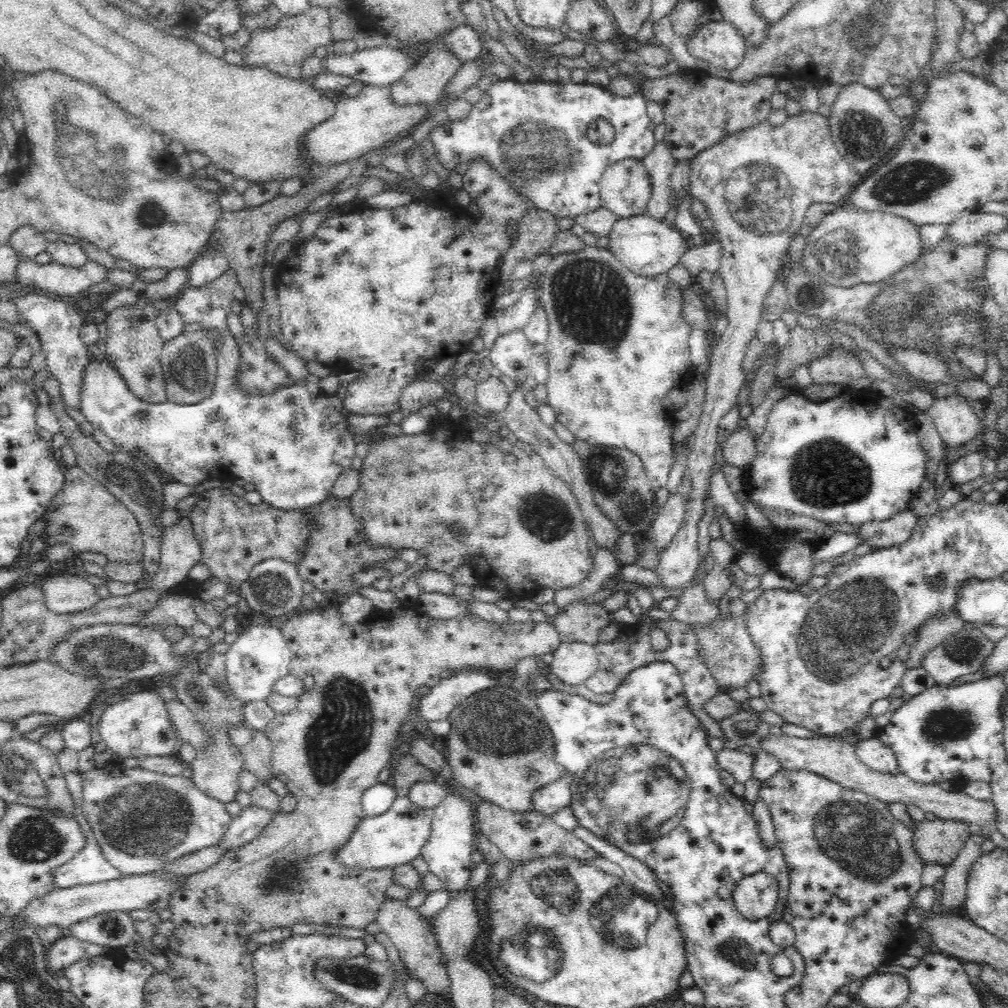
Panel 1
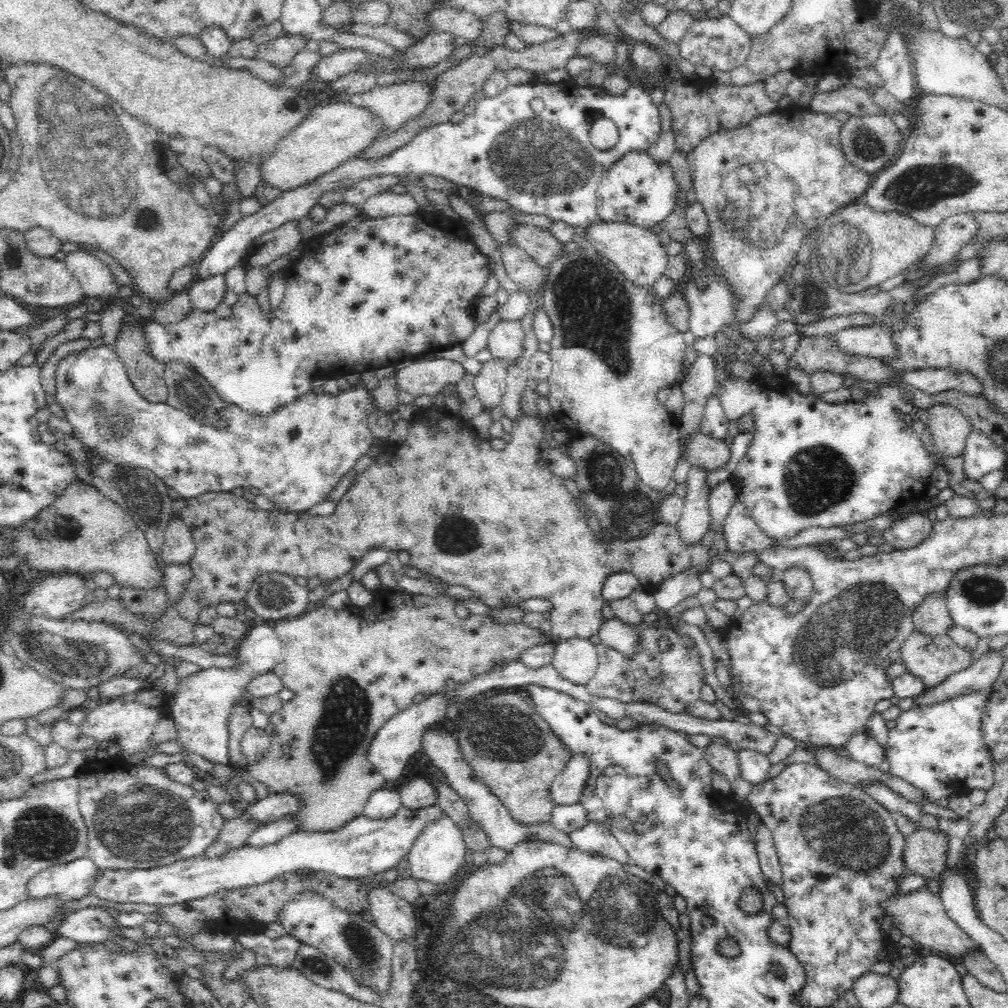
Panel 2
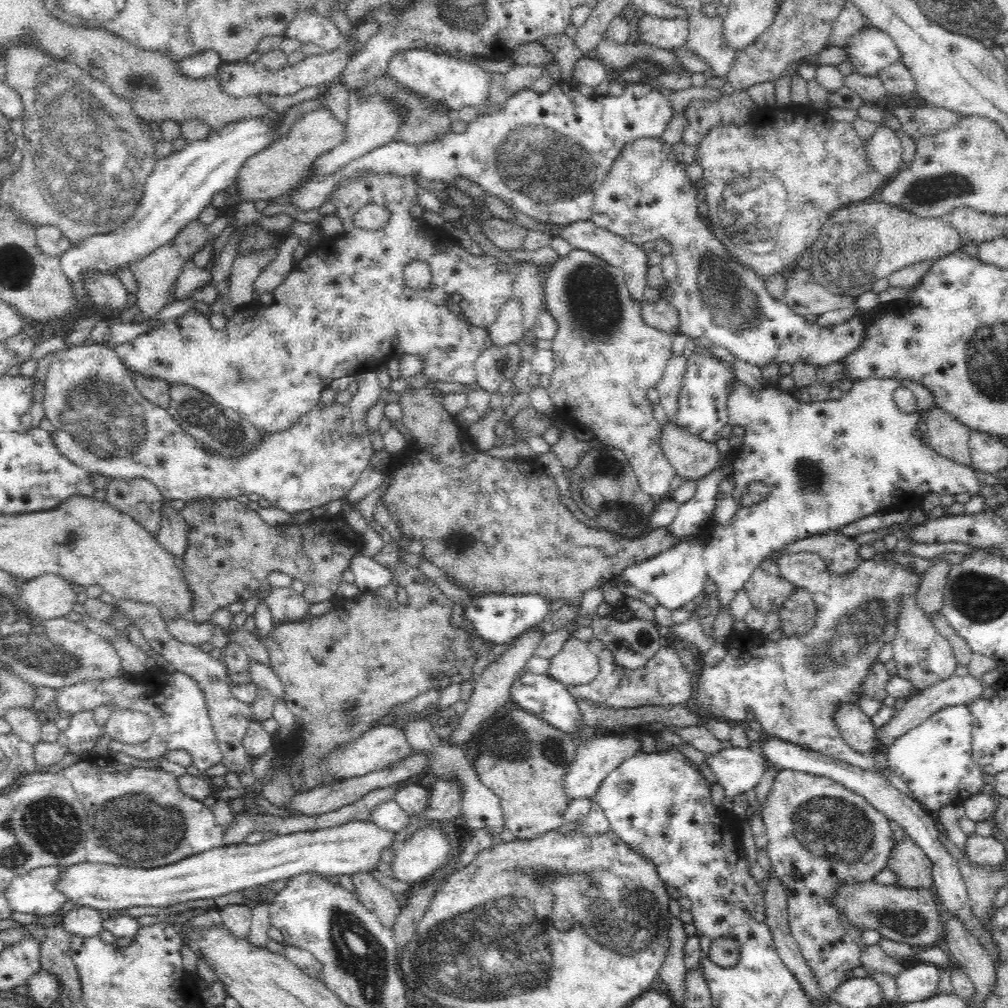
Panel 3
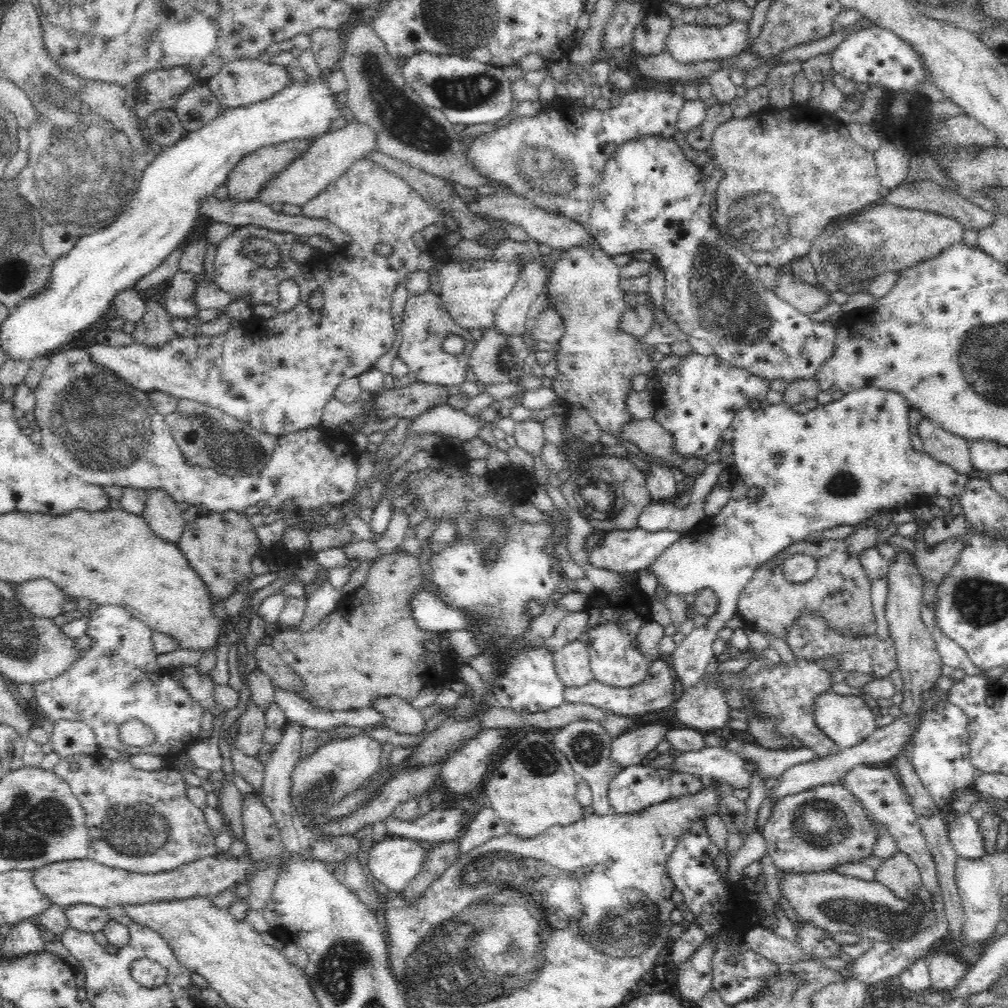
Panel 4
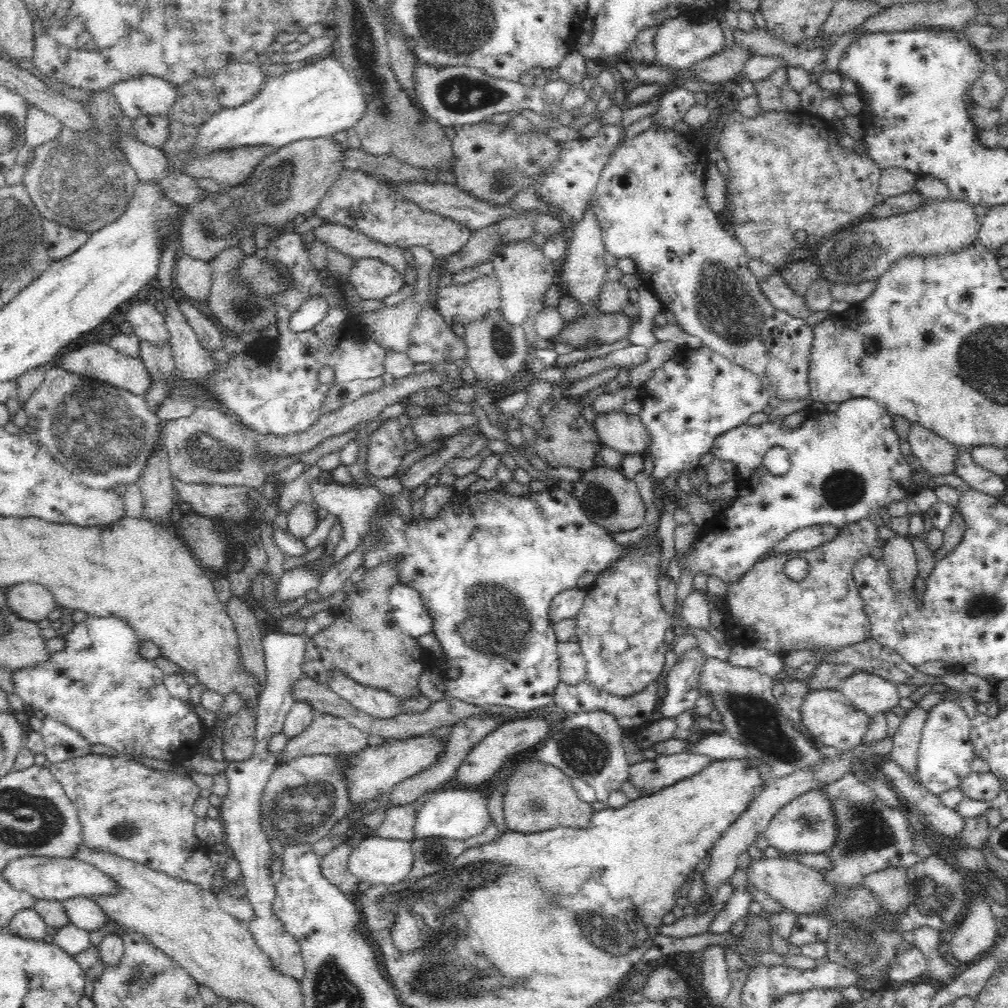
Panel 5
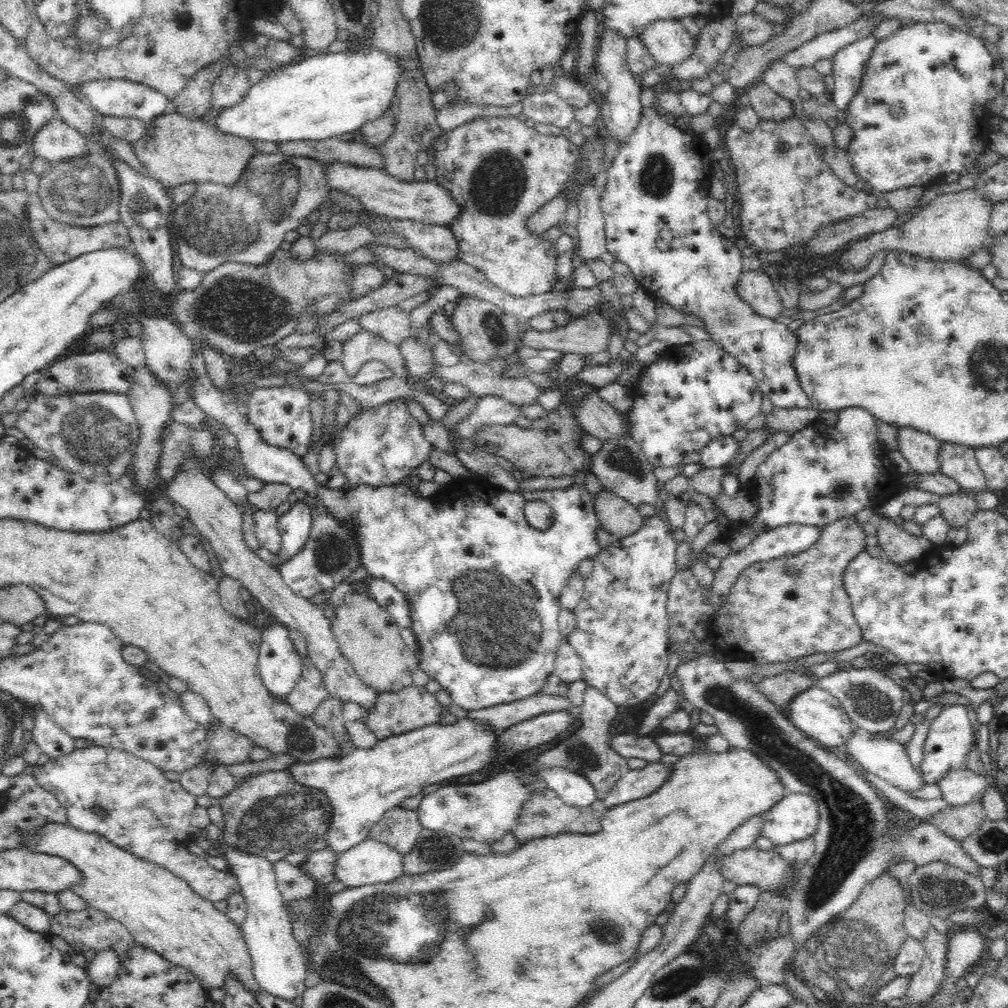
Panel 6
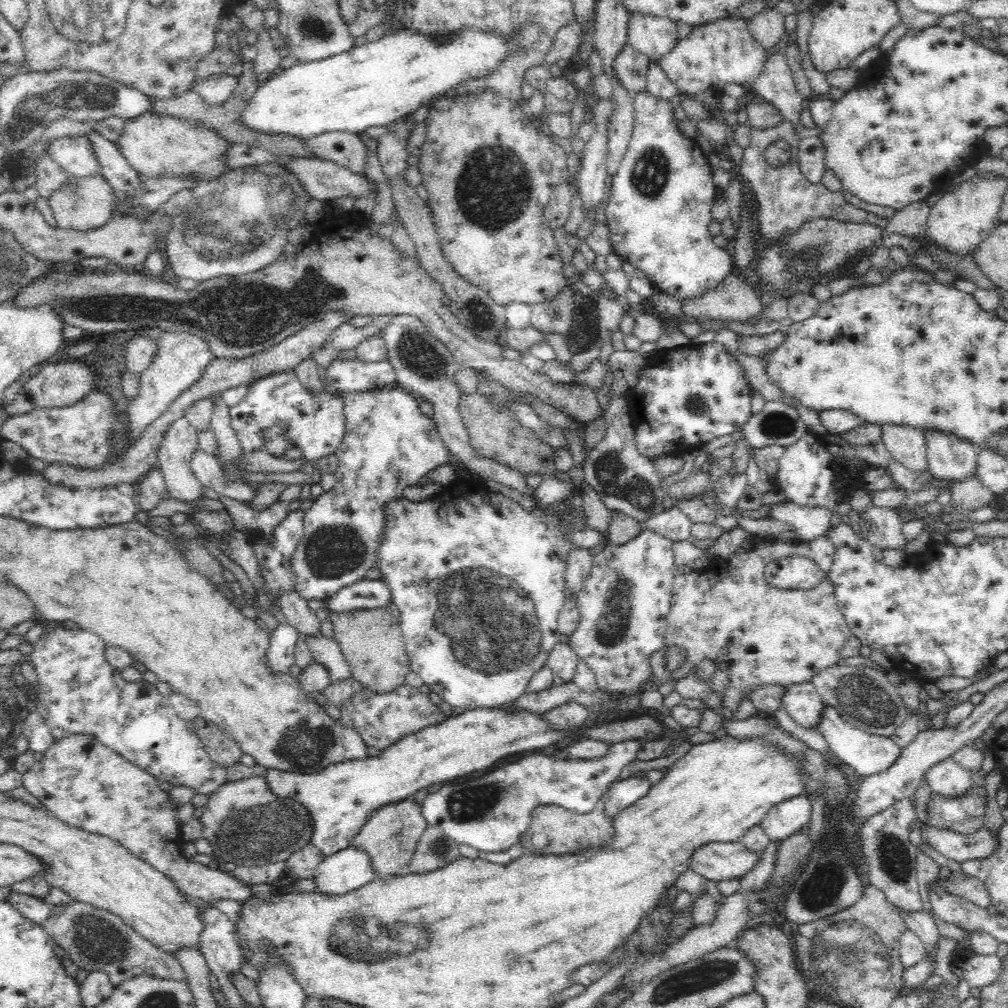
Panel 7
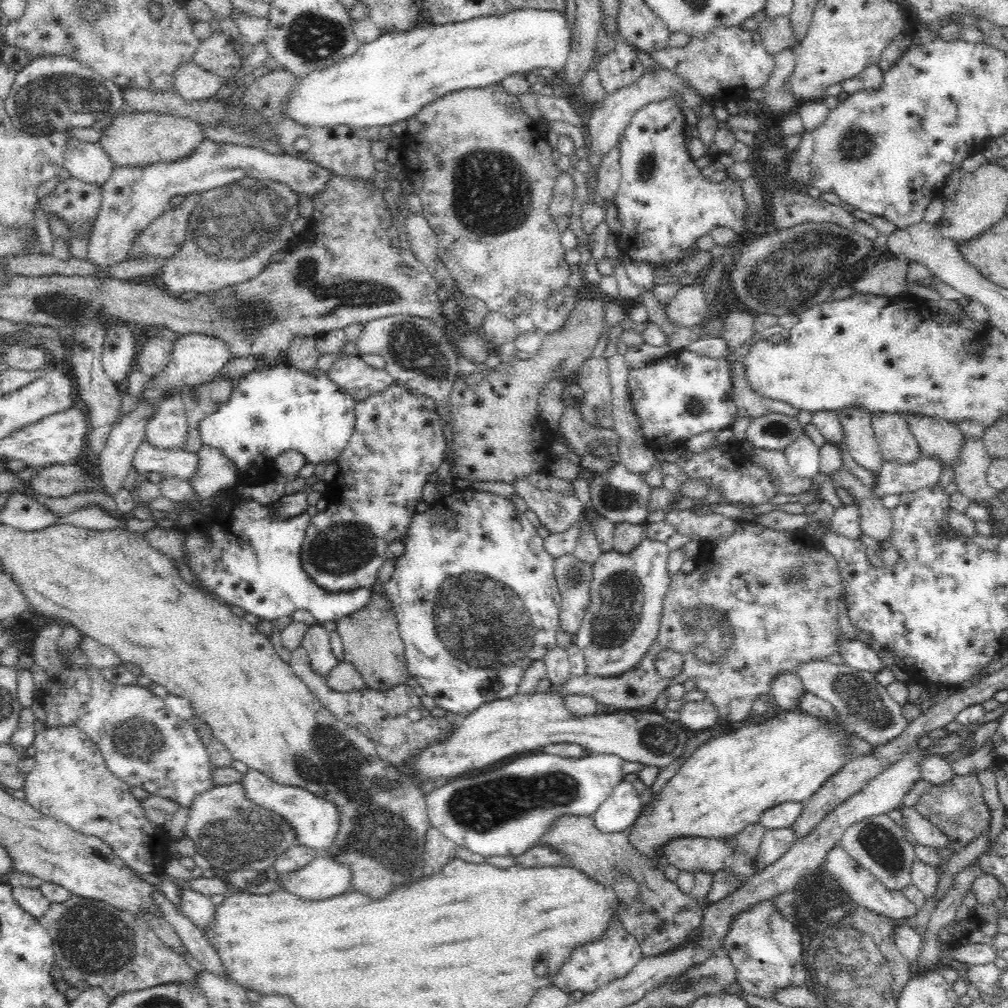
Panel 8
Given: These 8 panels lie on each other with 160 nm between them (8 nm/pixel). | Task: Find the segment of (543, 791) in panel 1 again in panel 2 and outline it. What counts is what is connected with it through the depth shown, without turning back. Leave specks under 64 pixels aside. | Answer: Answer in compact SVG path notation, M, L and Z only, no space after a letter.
M571 755L564 771L550 786L550 798L555 805L568 806L580 802L580 794L591 774L588 755Z

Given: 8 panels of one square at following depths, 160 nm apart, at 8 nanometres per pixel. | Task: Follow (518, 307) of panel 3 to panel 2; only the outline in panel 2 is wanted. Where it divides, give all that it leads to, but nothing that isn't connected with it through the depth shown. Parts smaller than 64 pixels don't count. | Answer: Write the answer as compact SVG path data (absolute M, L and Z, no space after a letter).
M502 319L489 332L487 347L493 357L510 366L522 354L524 339L525 330L521 321Z

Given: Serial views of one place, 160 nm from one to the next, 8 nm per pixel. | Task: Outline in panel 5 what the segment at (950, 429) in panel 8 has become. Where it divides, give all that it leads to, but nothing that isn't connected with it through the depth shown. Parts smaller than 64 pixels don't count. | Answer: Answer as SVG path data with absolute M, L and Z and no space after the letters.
M958 447L953 473L960 476L970 488L994 497L1006 494L1007 488L1001 476L978 466L970 449Z

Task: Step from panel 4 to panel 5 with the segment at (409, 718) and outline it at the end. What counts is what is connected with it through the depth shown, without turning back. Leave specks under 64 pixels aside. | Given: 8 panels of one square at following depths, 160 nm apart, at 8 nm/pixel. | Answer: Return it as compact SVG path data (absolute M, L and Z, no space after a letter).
M328 673L327 686L338 697L346 699L354 708L370 716L385 719L402 713L400 697L386 690L378 690L348 678L344 673Z

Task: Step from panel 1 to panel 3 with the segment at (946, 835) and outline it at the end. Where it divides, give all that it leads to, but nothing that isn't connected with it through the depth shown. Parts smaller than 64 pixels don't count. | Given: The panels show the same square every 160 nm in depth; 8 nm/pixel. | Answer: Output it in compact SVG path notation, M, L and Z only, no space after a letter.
M910 837L892 847L887 867L897 876L900 887L928 889L933 884L933 862Z

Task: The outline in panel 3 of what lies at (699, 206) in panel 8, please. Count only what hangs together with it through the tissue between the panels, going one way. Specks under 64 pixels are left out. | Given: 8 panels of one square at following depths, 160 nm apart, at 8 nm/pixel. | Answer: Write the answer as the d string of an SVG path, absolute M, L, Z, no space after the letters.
M660 137L639 138L638 140L632 141L627 146L624 146L624 150L620 152L620 155L618 158L616 158L614 164L612 164L609 174L604 178L604 182L601 184L598 190L596 190L594 204L589 220L592 221L596 226L609 230L610 232L625 238L628 242L637 244L638 246L643 245L645 242L650 242L651 240L658 240L658 238L668 240L668 244L671 246L670 254L676 260L678 272L676 272L676 277L663 287L662 297L664 297L665 300L678 311L678 330L691 338L708 338L708 340L711 340L714 344L717 344L717 346L727 348L730 351L730 354L737 359L744 360L744 362L750 362L750 364L754 364L754 366L759 366L760 368L762 368L762 366L768 366L768 364L784 364L784 362L787 362L790 364L790 366L794 366L796 362L800 361L807 362L812 366L823 367L828 366L828 364L841 361L844 357L847 357L848 354L853 353L854 350L860 346L860 343L863 343L866 335L864 334L865 328L864 323L861 320L861 316L849 318L843 324L829 325L824 327L818 325L818 323L808 323L803 316L792 312L792 309L790 309L790 307L780 299L773 298L768 293L768 289L765 287L765 280L762 279L762 277L758 277L758 275L756 275L756 271L740 263L740 261L738 261L734 255L730 255L728 249L726 249L726 245L720 242L716 236L714 236L714 233L712 233L712 231L709 229L709 223L706 218L702 217L702 215L698 213L698 206L700 206L701 199L702 194L700 187L690 181L690 178L686 173L686 166L682 164L682 162L678 161L673 148L664 143Z

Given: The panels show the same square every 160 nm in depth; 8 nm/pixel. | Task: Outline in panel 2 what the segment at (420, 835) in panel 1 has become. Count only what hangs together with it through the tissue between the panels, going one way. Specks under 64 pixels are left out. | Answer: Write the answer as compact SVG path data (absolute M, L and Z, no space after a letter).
M438 804L420 810L401 806L392 818L372 819L362 814L334 832L298 830L262 847L241 846L222 858L200 855L151 869L100 869L92 881L89 894L108 902L136 902L158 907L204 898L220 890L264 884L281 874L297 870L315 870L340 878L364 878L401 866L400 861L404 856L406 858L422 829L444 814Z

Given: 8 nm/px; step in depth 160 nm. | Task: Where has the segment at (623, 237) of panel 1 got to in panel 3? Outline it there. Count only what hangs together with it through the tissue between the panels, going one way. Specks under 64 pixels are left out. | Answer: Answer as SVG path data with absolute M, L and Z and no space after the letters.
M576 220L569 225L554 225L550 226L550 236L553 238L563 238L570 243L572 248L578 250L586 250L596 257L608 262L612 266L616 266L625 272L625 281L627 290L631 295L632 300L640 303L643 302L644 290L647 286L647 270L650 268L647 263L648 254L642 249L642 245L632 244L625 238L610 232L604 228L596 226L592 221Z

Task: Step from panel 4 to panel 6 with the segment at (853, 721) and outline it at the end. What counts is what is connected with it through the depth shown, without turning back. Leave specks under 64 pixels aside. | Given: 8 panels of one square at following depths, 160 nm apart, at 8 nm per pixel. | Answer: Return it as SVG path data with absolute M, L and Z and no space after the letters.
M818 686L810 687L794 696L788 704L786 715L802 732L814 739L821 747L838 752L842 751L843 744L858 729L848 718L838 699Z

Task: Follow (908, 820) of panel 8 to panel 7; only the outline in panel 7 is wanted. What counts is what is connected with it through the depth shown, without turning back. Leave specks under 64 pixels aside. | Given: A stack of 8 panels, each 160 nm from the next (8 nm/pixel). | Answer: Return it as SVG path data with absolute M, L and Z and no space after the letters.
M927 822L922 823L920 832L922 840L936 852L959 863L989 857L996 850L999 841L997 832L990 832L985 826L966 835L940 829Z

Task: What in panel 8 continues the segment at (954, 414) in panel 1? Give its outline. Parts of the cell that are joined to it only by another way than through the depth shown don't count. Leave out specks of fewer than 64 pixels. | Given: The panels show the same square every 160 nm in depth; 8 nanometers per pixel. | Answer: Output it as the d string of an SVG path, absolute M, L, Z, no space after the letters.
M872 413L871 425L880 452L886 461L911 463L918 458L921 450L904 416L894 413Z

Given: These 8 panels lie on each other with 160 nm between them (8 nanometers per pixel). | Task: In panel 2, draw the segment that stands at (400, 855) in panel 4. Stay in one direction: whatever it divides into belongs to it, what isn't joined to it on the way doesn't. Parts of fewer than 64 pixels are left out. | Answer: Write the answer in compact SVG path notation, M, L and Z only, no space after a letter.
M446 814L441 815L436 822L427 824L419 837L416 838L410 852L406 856L403 867L410 870L414 880L426 880L434 884L449 882L464 862L467 862L469 851L463 841L459 826Z

